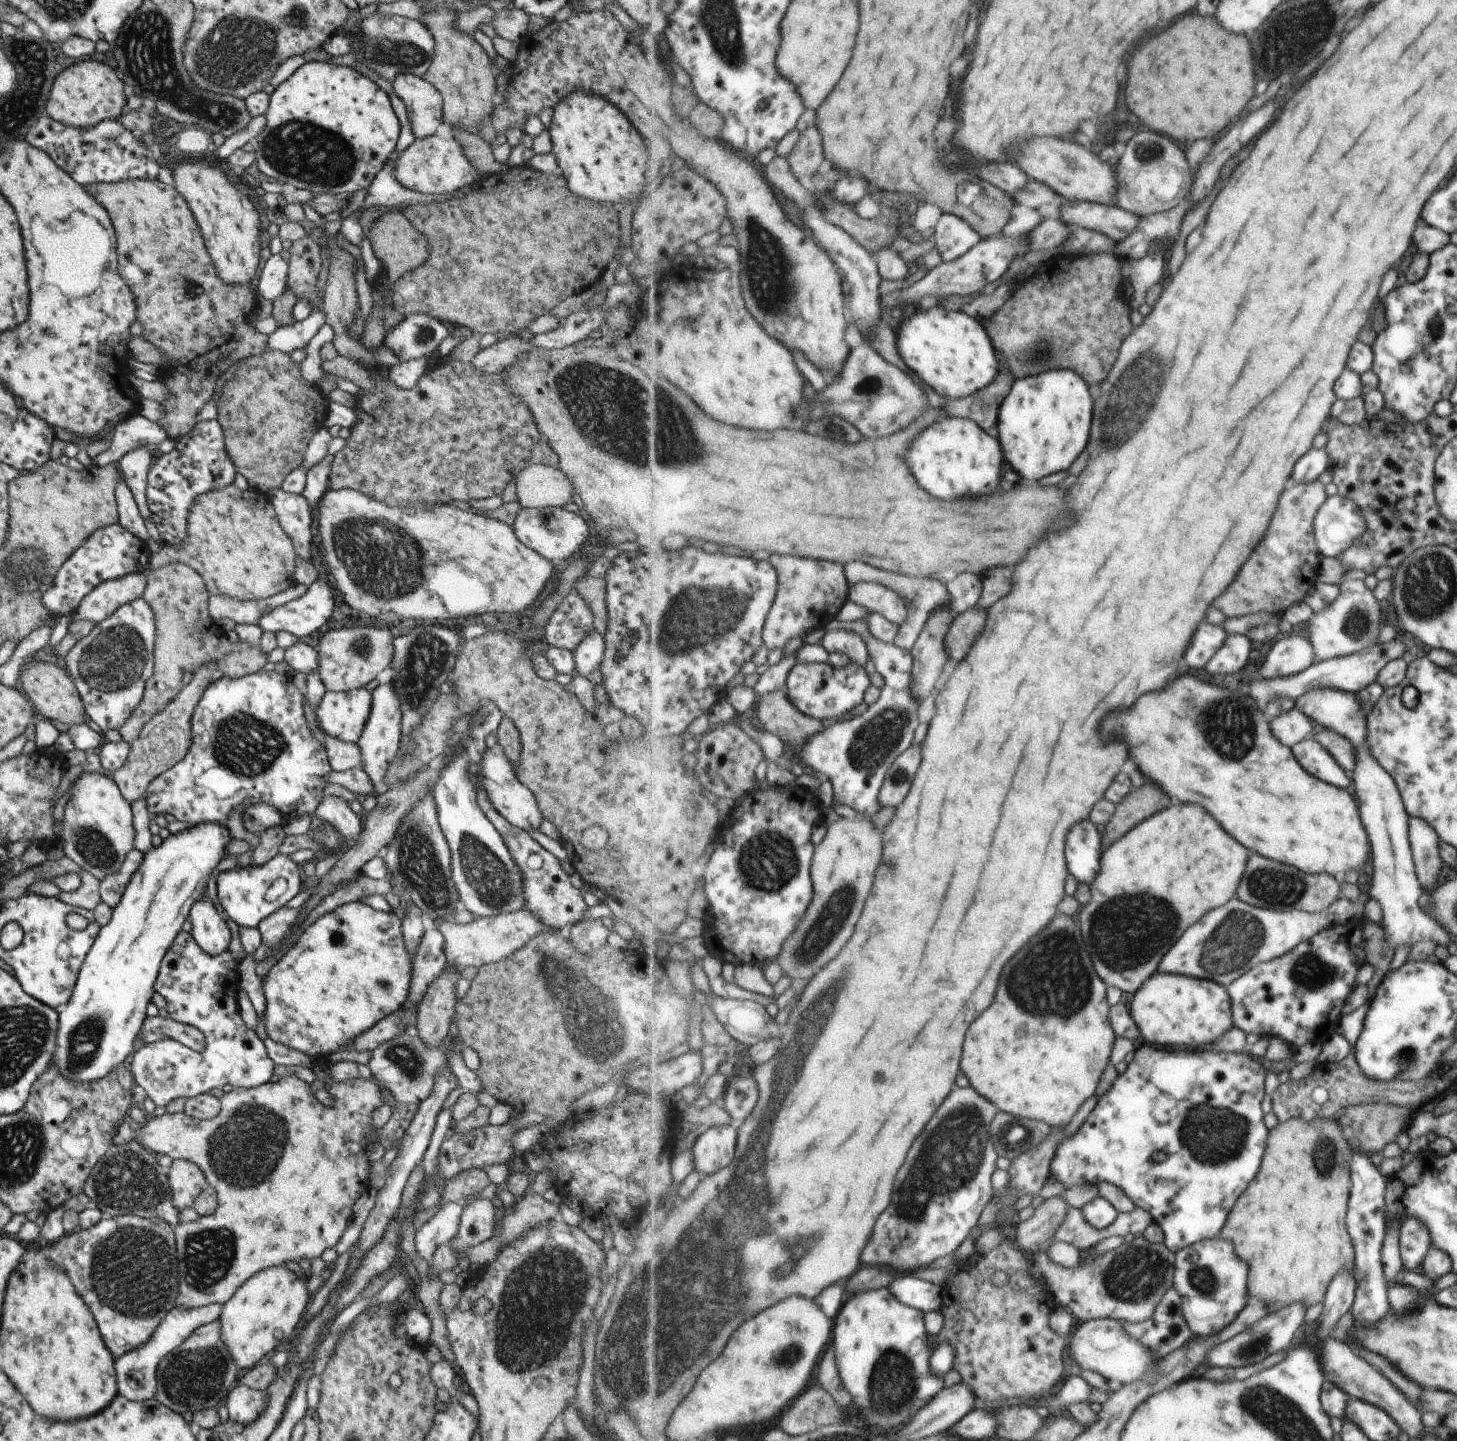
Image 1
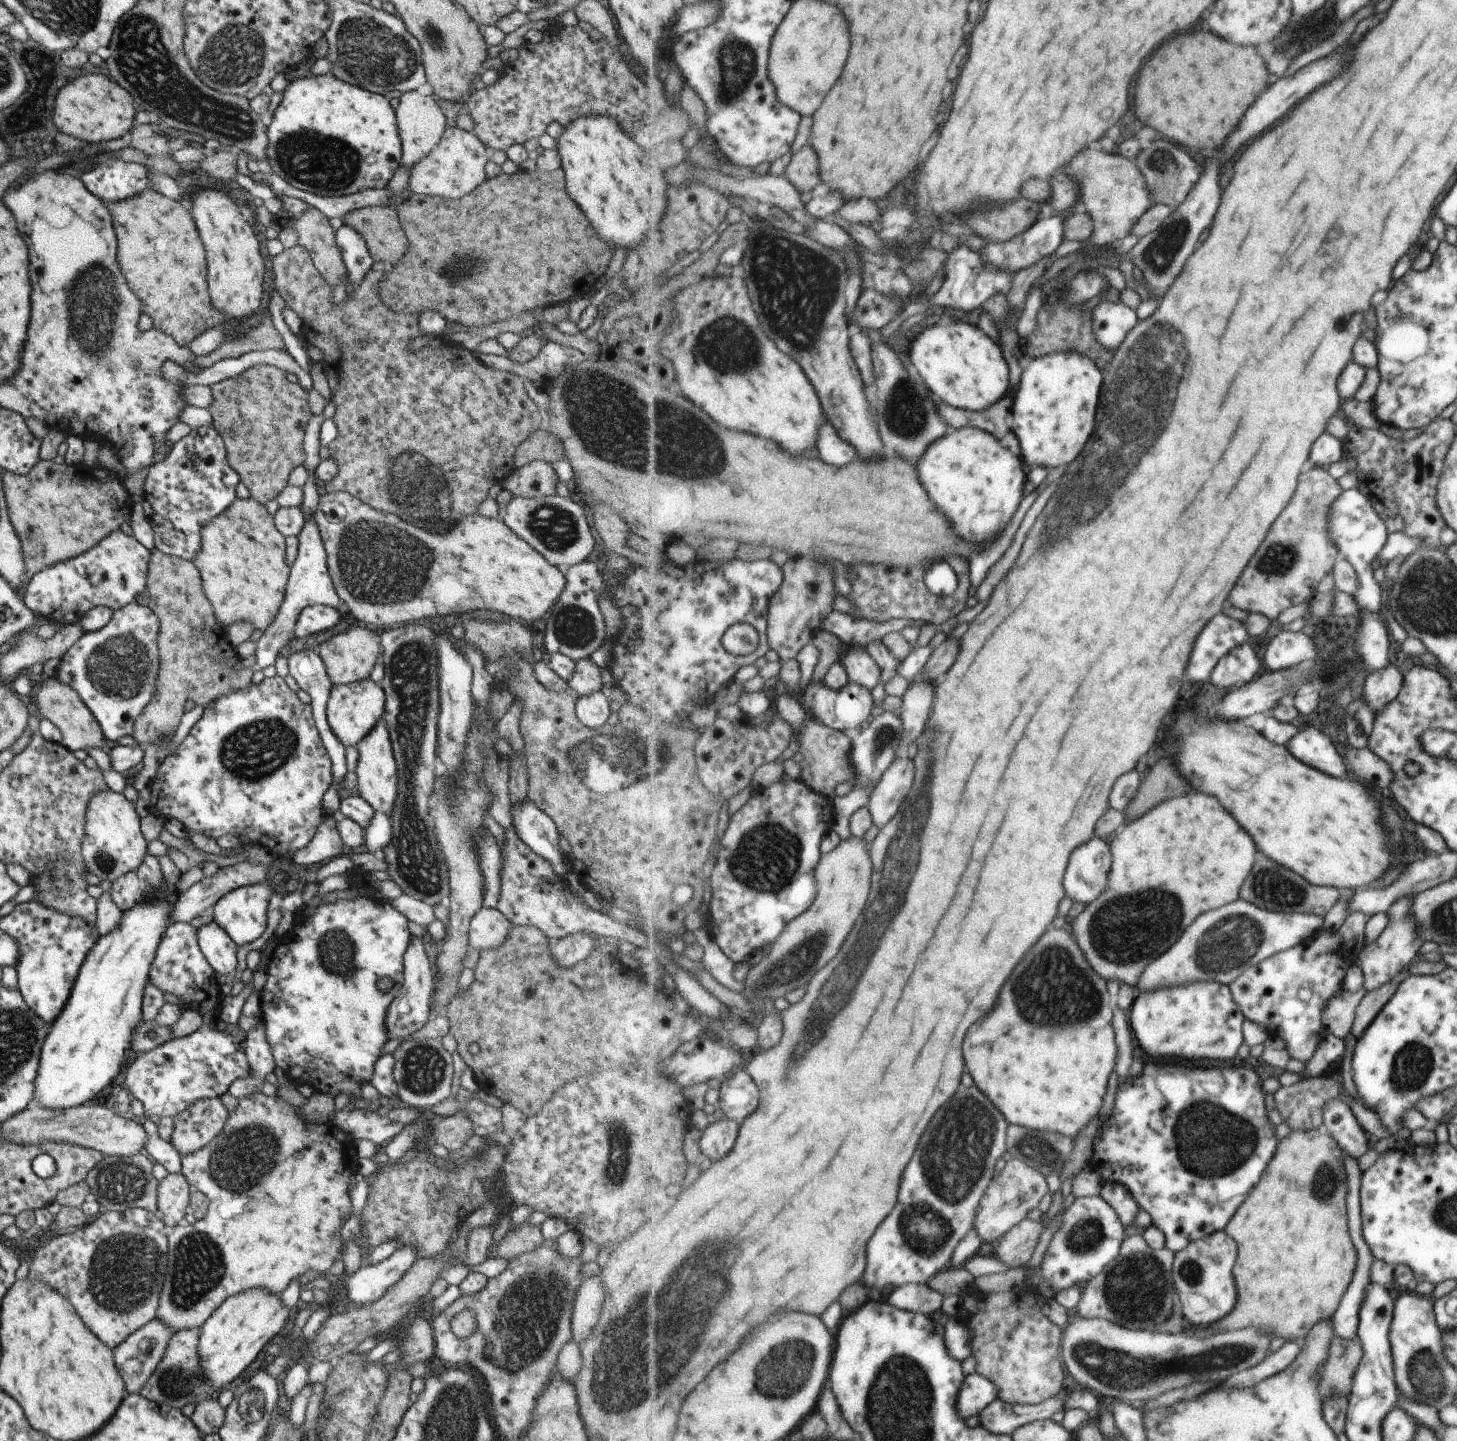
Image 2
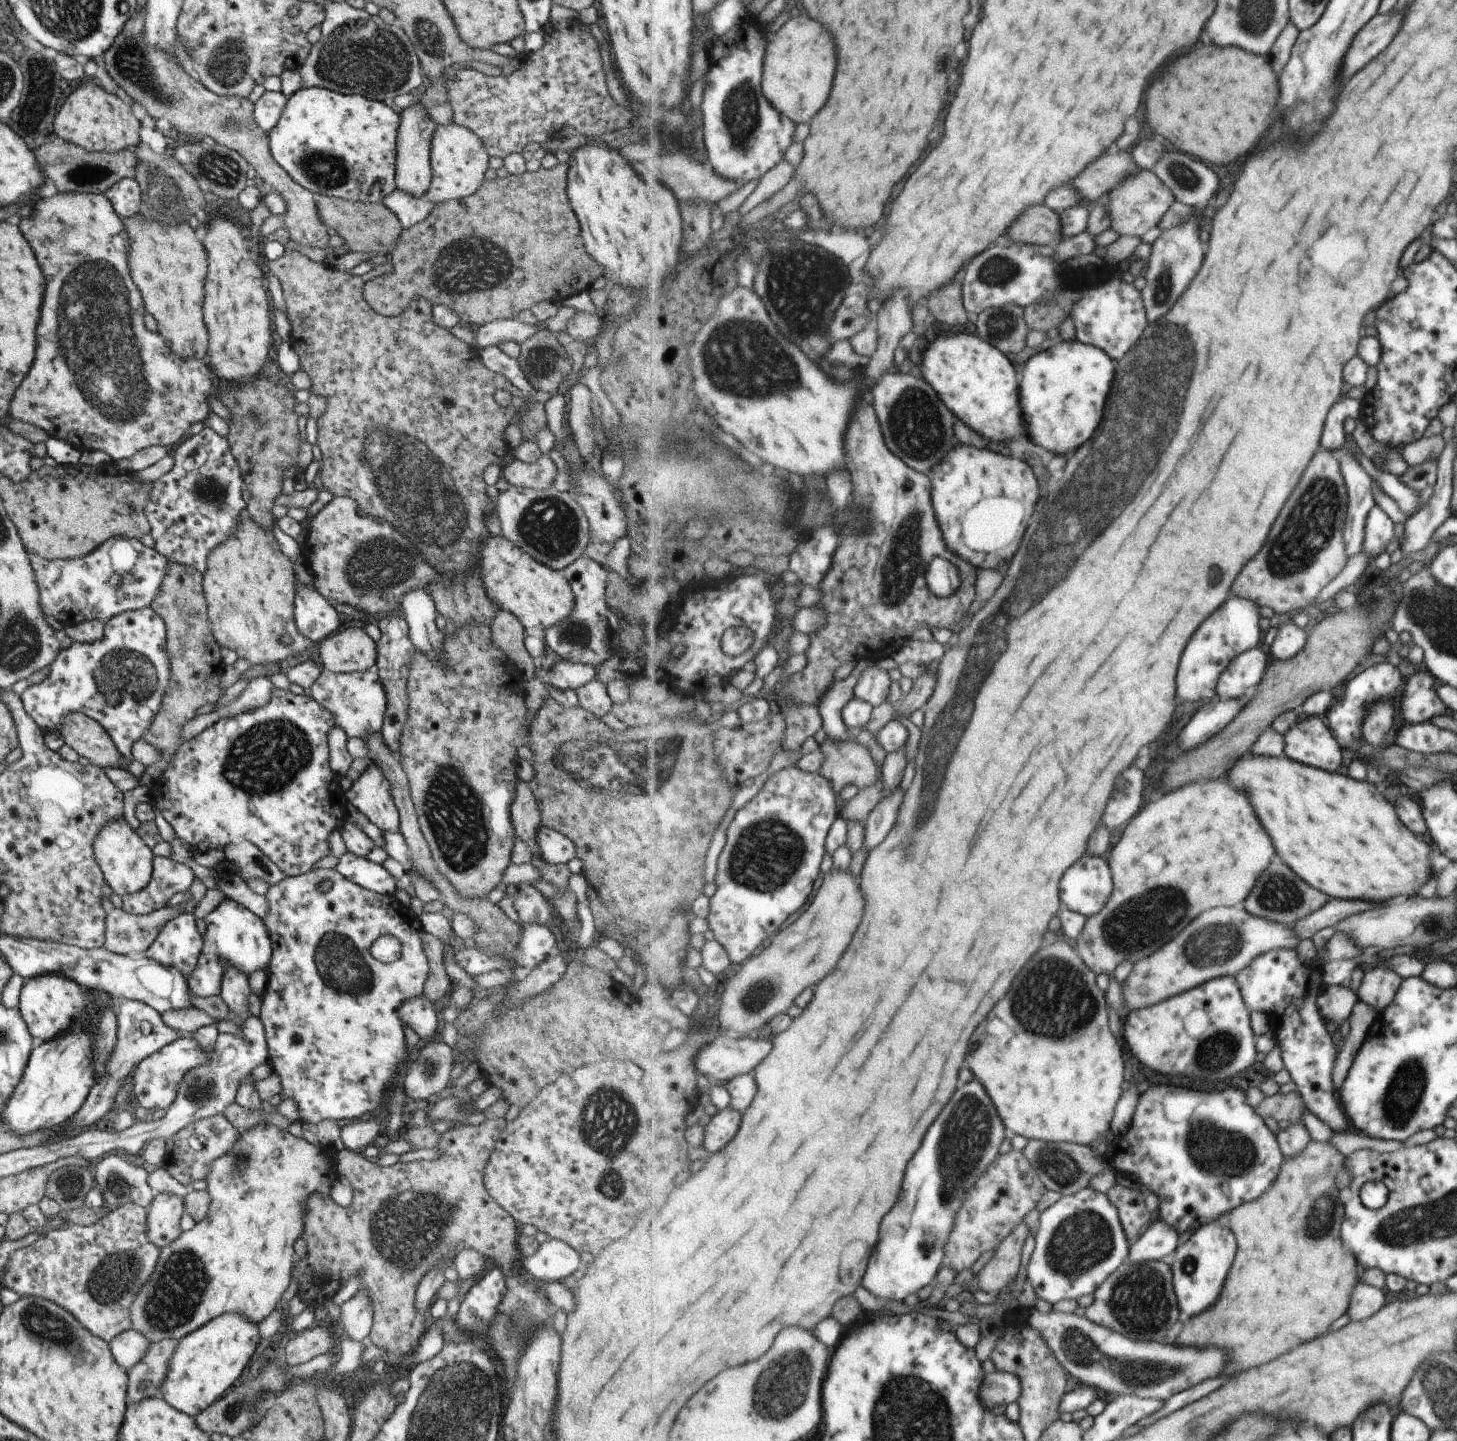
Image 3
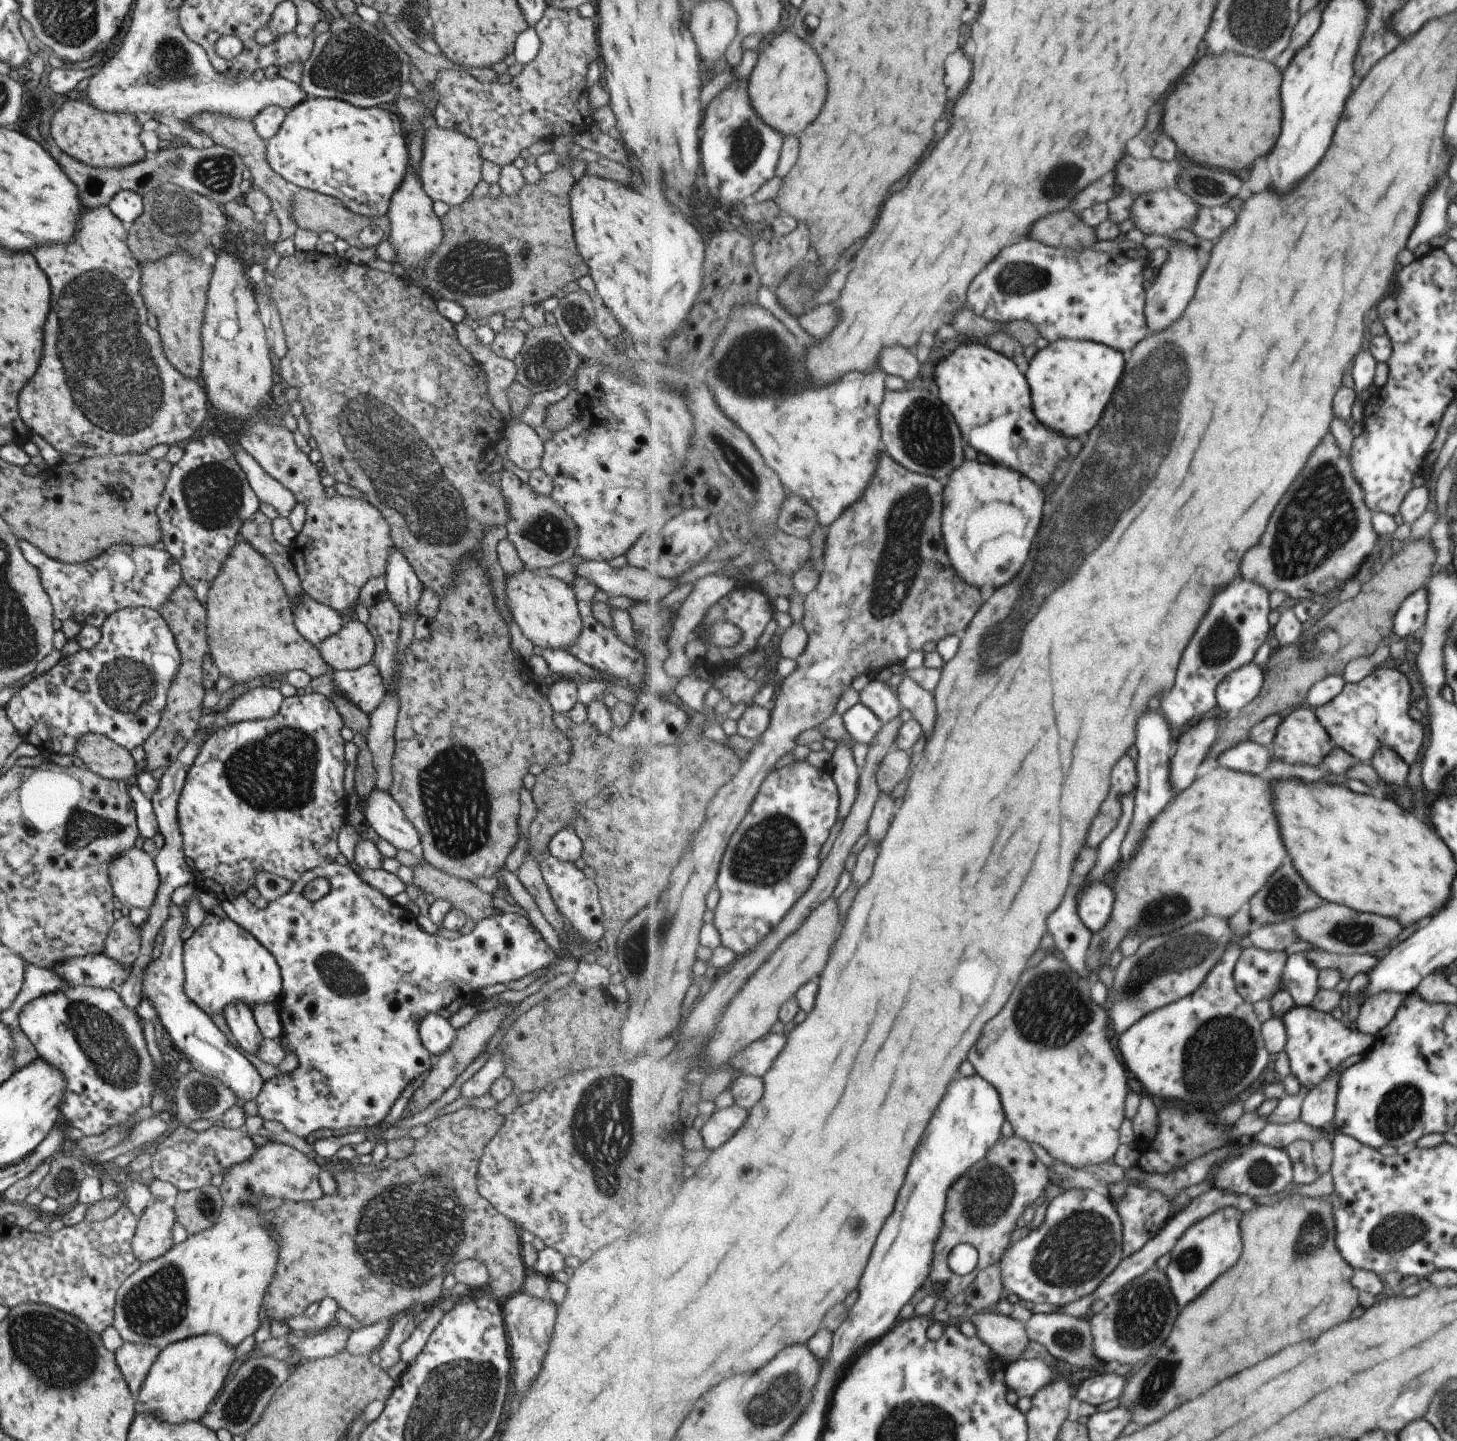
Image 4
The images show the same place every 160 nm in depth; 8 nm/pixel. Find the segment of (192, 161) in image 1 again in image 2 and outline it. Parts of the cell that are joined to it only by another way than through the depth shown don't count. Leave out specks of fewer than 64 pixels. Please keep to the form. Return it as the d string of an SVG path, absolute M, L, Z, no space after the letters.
M199 187L189 194L193 217L206 260L206 287L211 306L220 310L226 320L238 322L259 308L263 294L263 258L255 239L252 224L237 210L237 202L213 188Z

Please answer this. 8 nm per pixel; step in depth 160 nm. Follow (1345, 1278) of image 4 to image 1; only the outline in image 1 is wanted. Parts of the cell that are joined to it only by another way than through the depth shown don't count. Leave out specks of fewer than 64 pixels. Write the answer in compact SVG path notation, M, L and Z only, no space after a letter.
M1293 1117L1285 1122L1277 1123L1270 1129L1265 1156L1263 1157L1262 1168L1259 1169L1259 1174L1255 1178L1255 1182L1251 1182L1247 1194L1239 1197L1239 1200L1231 1209L1230 1216L1227 1219L1226 1225L1220 1232L1221 1238L1234 1242L1237 1247L1237 1252L1241 1257L1247 1258L1247 1262L1251 1262L1251 1282L1249 1282L1250 1297L1255 1297L1263 1302L1269 1302L1275 1310L1285 1308L1293 1302L1304 1302L1307 1306L1311 1306L1316 1302L1322 1302L1322 1298L1326 1294L1326 1289L1329 1288L1333 1276L1339 1269L1348 1271L1353 1268L1354 1264L1354 1247L1353 1240L1350 1238L1350 1233L1346 1230L1346 1210L1349 1208L1349 1170L1351 1155L1350 1147L1346 1143L1346 1139L1341 1136L1339 1126L1332 1118L1312 1118L1310 1121L1303 1117Z

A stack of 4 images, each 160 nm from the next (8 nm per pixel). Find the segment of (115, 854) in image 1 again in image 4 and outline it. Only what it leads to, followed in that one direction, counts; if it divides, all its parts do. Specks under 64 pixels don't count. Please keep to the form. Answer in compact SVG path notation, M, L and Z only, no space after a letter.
M133 846L108 862L112 895L123 906L148 909L152 905L159 882L152 859L145 851Z

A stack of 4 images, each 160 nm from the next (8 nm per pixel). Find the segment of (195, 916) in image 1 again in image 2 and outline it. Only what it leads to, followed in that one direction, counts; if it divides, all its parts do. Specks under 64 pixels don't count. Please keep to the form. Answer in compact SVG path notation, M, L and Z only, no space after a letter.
M210 921L196 928L195 939L201 954L215 973L234 975L237 945L216 922Z

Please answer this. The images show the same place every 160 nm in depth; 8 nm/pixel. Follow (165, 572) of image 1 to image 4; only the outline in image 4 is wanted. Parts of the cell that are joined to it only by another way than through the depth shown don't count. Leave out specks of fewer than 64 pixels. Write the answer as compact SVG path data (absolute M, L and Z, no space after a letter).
M182 580L177 583L177 586L169 593L169 598L161 604L157 612L173 635L180 663L167 689L166 705L160 714L156 729L151 731L141 745L145 756L141 767L145 767L145 770L167 767L177 758L179 751L193 736L201 717L201 698L204 693L202 658L209 654L205 632L206 610L199 601L196 601L195 593L188 587L188 584L183 583Z

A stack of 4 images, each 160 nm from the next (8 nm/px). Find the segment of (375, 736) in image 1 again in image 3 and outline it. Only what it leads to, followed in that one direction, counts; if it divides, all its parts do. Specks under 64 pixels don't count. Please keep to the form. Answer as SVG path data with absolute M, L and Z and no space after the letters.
M370 760L363 773L351 783L344 797L350 806L367 817L380 831L395 830L399 815L390 784L377 763Z

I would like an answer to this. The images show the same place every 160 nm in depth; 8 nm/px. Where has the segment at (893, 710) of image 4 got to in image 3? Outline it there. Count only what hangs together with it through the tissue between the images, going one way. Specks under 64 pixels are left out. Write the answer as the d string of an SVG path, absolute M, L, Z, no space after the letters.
M876 662L862 672L855 687L855 697L869 701L873 706L881 706L891 688L888 665Z

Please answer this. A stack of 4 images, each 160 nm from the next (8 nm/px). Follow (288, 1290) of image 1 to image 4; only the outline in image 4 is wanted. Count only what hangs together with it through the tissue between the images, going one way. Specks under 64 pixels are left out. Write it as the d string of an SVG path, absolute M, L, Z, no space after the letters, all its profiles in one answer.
M202 1334L168 1344L151 1363L136 1394L143 1413L151 1413L171 1424L199 1421L228 1380L227 1371L234 1360L235 1347L218 1334Z

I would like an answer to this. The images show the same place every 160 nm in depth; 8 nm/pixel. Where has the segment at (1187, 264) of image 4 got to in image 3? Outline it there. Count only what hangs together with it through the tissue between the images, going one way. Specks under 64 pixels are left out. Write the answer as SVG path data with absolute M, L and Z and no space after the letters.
M1197 217L1181 221L1181 224L1170 229L1165 229L1152 242L1151 252L1148 256L1148 269L1144 279L1146 285L1142 288L1141 294L1144 298L1146 313L1150 323L1161 320L1179 300L1179 296L1187 290L1191 280L1197 276L1203 258L1205 248L1199 236L1199 220Z

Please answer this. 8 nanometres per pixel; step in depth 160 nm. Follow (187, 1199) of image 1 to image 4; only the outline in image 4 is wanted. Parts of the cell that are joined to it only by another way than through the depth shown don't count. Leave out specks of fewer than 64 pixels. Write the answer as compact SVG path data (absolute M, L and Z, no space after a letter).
M165 1201L149 1202L137 1218L137 1226L132 1236L133 1254L141 1263L165 1254L174 1244L171 1240L174 1210Z

